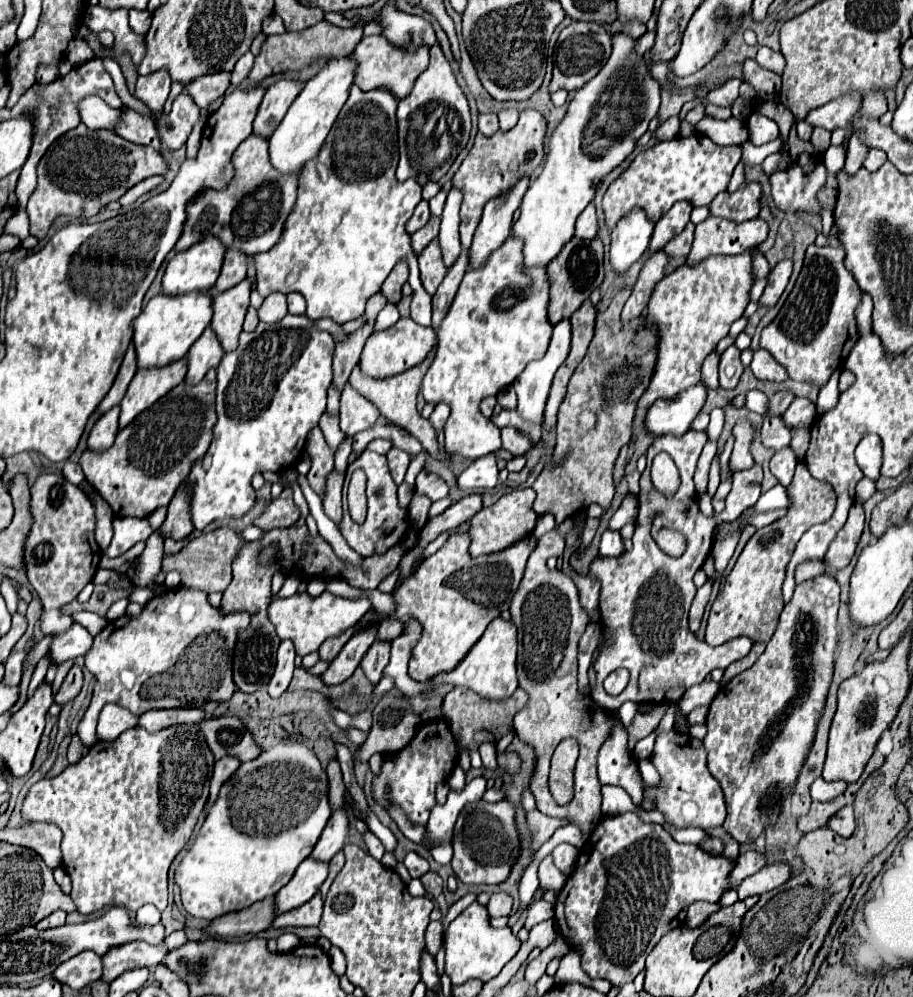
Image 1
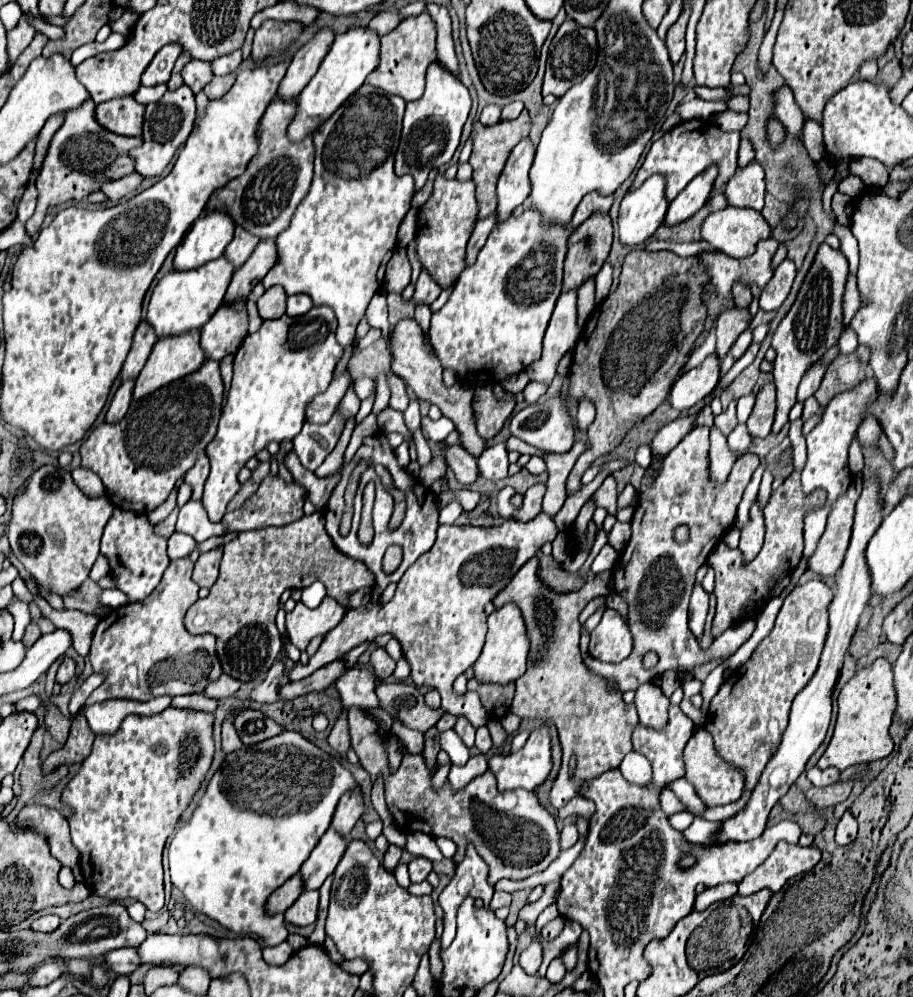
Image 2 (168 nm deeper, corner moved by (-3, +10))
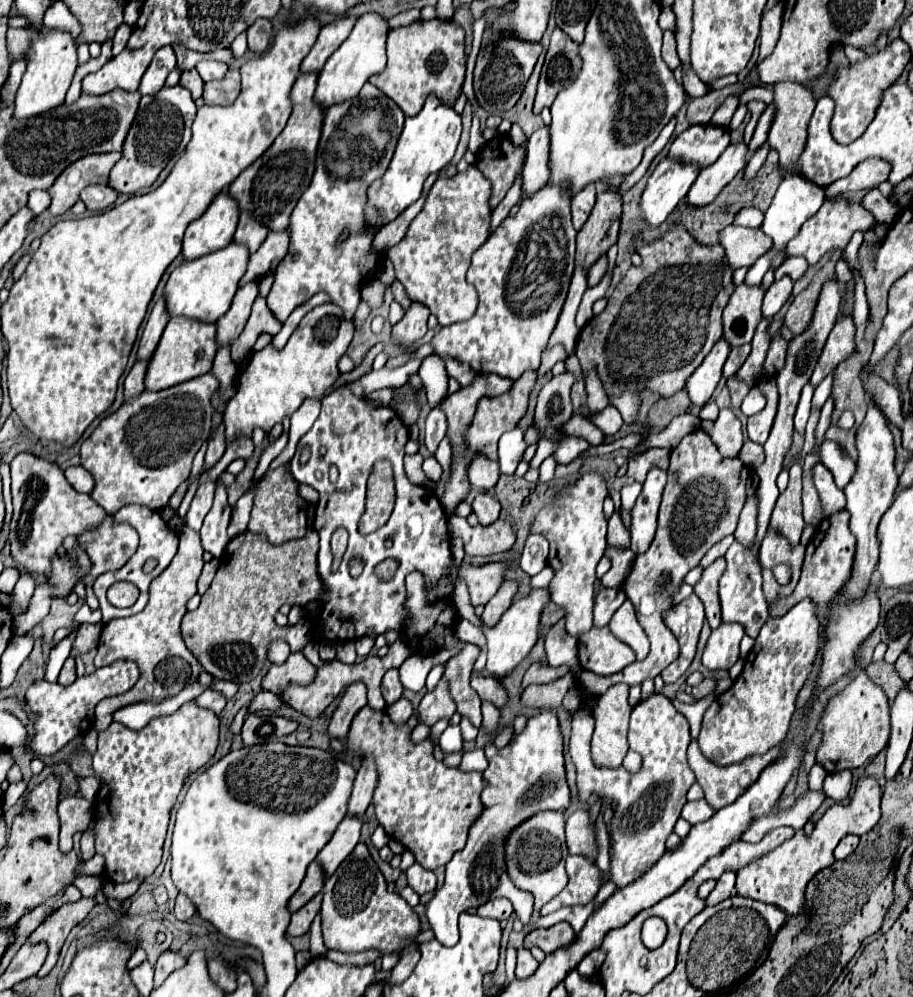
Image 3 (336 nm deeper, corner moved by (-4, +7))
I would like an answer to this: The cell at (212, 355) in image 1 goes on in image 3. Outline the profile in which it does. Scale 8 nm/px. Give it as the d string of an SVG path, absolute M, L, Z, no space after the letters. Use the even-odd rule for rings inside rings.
M256 281L244 285L236 291L232 307L228 309L228 313L224 313L216 321L216 343L218 343L218 347L224 347L224 345L230 347L234 343L234 339L240 337L240 333L246 327L246 321L248 321L248 315L250 315L250 309L252 309L256 295L258 295Z

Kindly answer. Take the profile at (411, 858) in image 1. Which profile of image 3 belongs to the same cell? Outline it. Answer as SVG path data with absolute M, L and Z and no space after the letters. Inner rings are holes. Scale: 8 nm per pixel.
M414 863L408 871L408 885L418 893L418 895L424 895L428 891L432 891L436 887L436 875L434 871L428 871L424 867L420 867L418 863Z

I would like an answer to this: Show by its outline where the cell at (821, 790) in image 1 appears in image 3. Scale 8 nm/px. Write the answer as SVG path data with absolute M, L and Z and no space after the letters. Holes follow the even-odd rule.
M814 765L814 767L810 769L810 775L808 775L808 785L810 785L810 789L812 789L812 791L820 791L824 779L826 779L826 771L824 771L824 767Z

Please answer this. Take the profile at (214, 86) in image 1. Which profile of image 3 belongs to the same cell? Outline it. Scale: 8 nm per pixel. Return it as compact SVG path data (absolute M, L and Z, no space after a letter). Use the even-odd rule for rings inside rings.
M188 69L182 73L180 77L180 85L186 87L190 93L192 93L192 99L198 99L202 97L202 87L204 87L204 81L200 79L198 71L196 69Z

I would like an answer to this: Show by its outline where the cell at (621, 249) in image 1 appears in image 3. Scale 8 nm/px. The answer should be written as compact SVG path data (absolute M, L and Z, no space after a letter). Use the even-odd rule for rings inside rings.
M662 159L640 197L640 215L648 227L658 227L680 199L686 197L698 171L674 159Z

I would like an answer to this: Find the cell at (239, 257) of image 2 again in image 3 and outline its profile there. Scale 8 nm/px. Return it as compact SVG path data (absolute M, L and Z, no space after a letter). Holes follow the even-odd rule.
M246 213L240 215L240 223L238 223L238 229L234 233L234 241L240 243L240 245L246 245L248 251L250 251L250 255L260 247L260 243L266 239L266 235L268 235L266 227L262 227L260 223L256 223Z

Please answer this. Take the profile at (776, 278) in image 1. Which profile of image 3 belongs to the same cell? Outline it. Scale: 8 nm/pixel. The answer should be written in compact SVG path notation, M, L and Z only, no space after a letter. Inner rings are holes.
M782 277L780 281L774 281L772 285L770 285L770 289L766 291L766 295L764 295L764 303L762 303L762 315L764 317L774 317L780 309L782 309L782 305L790 299L790 295L792 295L792 279L790 277Z

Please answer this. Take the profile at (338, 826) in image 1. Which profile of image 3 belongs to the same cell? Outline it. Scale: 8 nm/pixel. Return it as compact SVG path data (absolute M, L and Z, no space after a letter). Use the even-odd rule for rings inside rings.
M372 757L362 759L362 767L356 775L352 795L350 795L350 801L348 801L348 815L364 815L366 813L366 809L372 801L376 781L378 781L378 773L376 773Z

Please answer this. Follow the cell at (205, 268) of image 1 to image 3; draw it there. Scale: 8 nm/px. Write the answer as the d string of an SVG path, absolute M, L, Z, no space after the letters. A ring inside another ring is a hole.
M220 193L206 213L196 219L184 235L182 257L184 261L200 259L216 249L222 249L232 243L232 235L238 225L238 205L226 193Z

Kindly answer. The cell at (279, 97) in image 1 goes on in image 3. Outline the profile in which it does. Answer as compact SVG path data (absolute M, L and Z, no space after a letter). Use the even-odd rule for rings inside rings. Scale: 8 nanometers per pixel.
M344 15L336 21L332 21L330 25L324 25L318 33L318 39L314 43L314 47L310 49L310 53L306 55L306 59L300 65L302 73L318 73L320 67L324 67L326 59L342 45L342 41L350 35L352 27L354 27L356 19Z

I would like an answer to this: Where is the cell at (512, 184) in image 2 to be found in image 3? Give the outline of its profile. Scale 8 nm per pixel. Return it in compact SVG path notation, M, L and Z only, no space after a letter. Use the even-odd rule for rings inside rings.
M548 127L538 129L528 139L526 161L520 169L524 199L528 199L528 195L540 191L540 187L544 187L548 177L550 177L550 171L548 171L548 143L550 143Z

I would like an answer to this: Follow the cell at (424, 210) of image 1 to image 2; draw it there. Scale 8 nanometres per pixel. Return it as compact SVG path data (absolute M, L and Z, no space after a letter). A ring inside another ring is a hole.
M411 208L411 210L407 212L407 216L403 218L401 226L399 226L397 240L399 240L401 246L407 246L407 244L413 240L413 236L415 236L415 212L417 212L417 210Z

